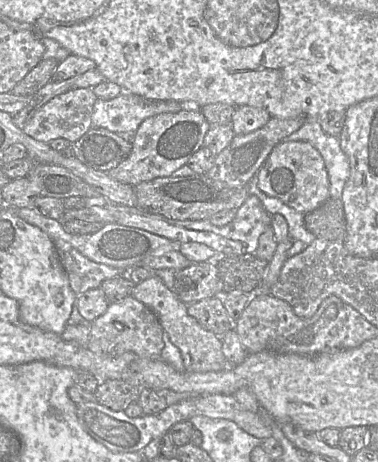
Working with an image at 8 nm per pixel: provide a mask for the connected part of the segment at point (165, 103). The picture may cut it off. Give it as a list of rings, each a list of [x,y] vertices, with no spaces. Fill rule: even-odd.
[[[123,91],[111,100],[97,98],[92,111],[92,126],[113,133],[136,132],[147,118],[161,113],[177,113],[182,109],[197,110],[194,102],[174,100],[146,100],[131,92]]]

